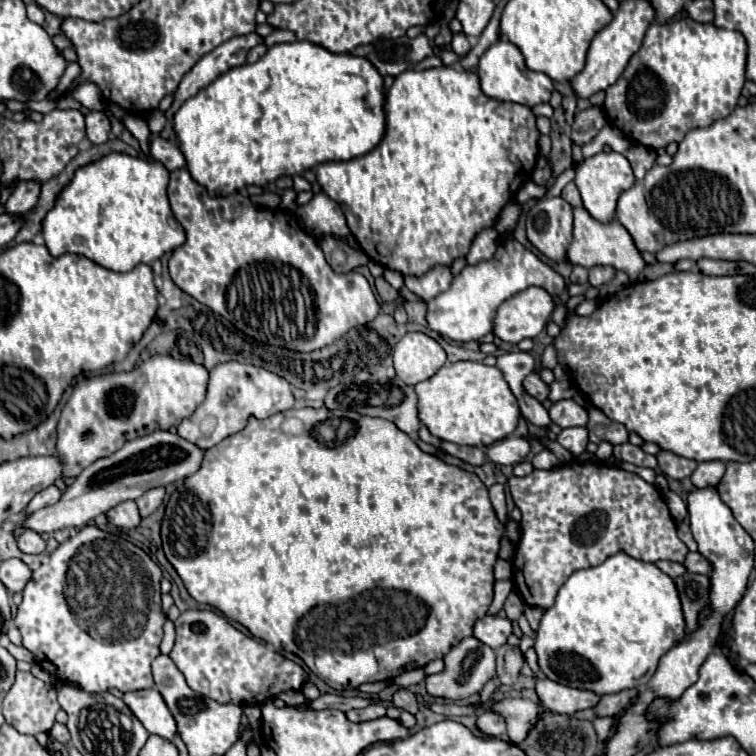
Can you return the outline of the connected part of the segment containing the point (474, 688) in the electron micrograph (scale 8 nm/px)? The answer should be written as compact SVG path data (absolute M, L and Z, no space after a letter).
M473 636L463 638L455 648L451 648L451 652L443 660L445 660L445 670L439 674L427 676L427 682L425 682L427 692L431 696L439 696L449 702L459 702L479 692L487 680L495 678L495 652L485 644L481 644L479 640L475 640Z

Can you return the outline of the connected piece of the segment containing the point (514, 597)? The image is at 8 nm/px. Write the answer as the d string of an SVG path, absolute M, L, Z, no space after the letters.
M515 590L515 592L511 592L511 596L505 600L505 606L503 606L503 610L505 610L505 614L507 614L507 618L509 620L517 620L517 616L521 614L521 610L523 610L523 600L521 600L521 596L519 596L519 592Z

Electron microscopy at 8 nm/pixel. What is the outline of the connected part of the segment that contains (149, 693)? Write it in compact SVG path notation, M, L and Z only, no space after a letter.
M155 688L125 692L123 702L131 708L135 718L147 728L149 734L157 734L165 740L175 736L175 720Z

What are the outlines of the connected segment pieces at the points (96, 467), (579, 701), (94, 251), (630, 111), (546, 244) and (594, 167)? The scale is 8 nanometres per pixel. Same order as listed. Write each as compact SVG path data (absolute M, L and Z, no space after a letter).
M153 432L147 436L135 438L127 442L119 452L115 452L115 456L95 460L95 464L87 466L75 478L75 482L63 492L61 500L55 506L41 508L39 512L27 516L25 526L39 534L55 532L55 530L71 528L71 526L81 528L95 516L105 514L107 510L111 510L113 506L125 500L135 500L151 488L167 486L171 482L177 482L185 476L195 474L201 468L203 456L205 456L203 448L171 432Z
M547 678L537 680L535 690L541 698L541 704L547 710L553 710L557 714L569 714L569 716L583 712L583 710L589 710L589 708L595 708L597 702L601 700L601 696L591 690L569 688L569 686L557 684Z
M109 152L81 166L43 218L43 238L49 254L53 258L79 254L115 272L129 272L141 262L159 260L167 250L185 242L185 232L169 208L167 182L169 172L163 164L121 152Z
M689 16L663 26L653 22L645 32L641 50L629 60L617 82L607 88L603 110L609 122L627 138L649 148L667 148L671 142L681 142L689 130L711 126L715 120L727 118L735 110L745 84L745 56L747 46L741 32L699 24Z
M563 198L539 200L525 218L529 242L555 262L565 260L567 244L571 242L573 214Z
M599 152L591 158L585 158L583 164L577 168L577 176L575 176L575 186L581 192L583 206L599 222L609 222L613 218L619 194L623 190L629 190L633 184L635 184L633 170L631 170L627 158L617 152Z

